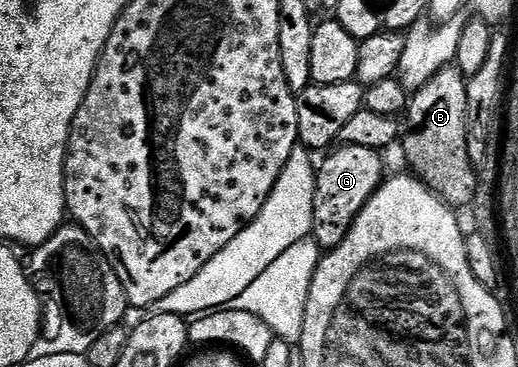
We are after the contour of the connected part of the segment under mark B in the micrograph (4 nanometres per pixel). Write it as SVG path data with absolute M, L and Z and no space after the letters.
M452 64L441 68L421 89L414 91L407 103L405 133L401 138L403 154L407 157L408 164L411 165L410 173L452 208L470 207L481 179L476 166L470 160L467 143L467 80L468 78L461 73L459 67Z

